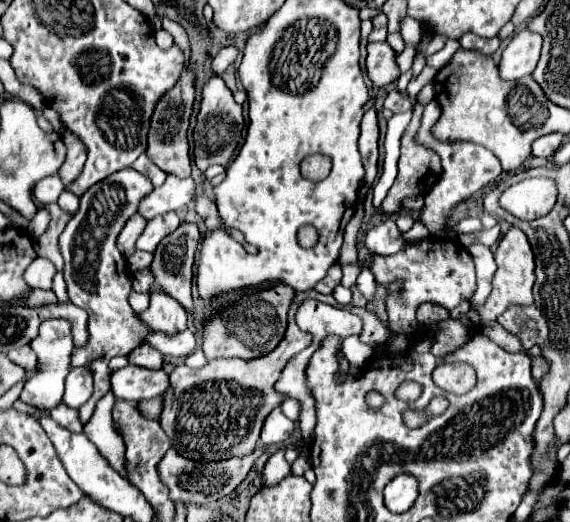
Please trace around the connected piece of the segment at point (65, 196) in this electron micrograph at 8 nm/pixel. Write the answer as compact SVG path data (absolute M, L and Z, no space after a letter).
M65 190L65 192L61 194L61 198L59 198L59 206L61 206L69 216L73 216L75 210L77 210L77 206L79 206L79 198L77 198L77 194Z

